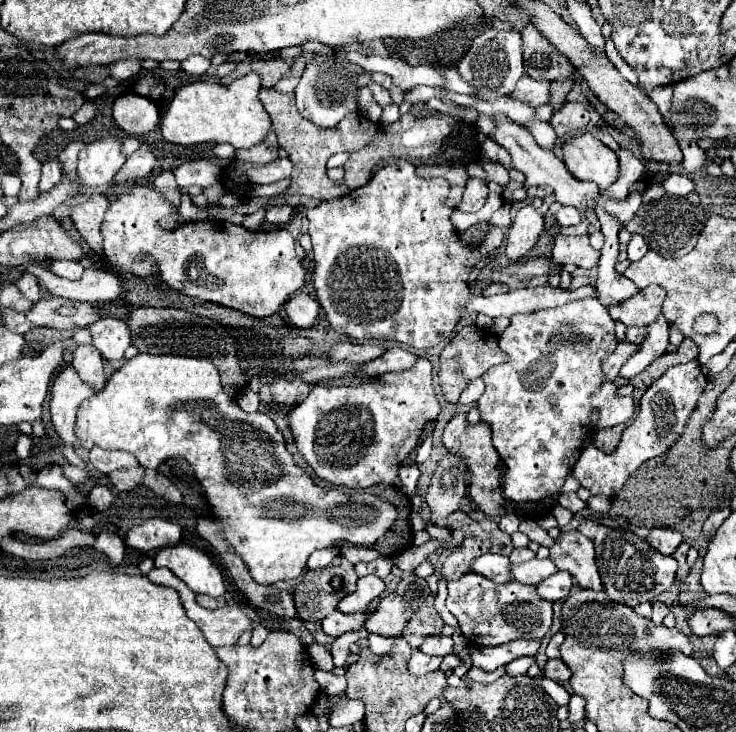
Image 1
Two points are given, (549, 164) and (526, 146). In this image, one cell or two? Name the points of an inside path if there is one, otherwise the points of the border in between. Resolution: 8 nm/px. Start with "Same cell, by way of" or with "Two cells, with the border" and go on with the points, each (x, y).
Same cell, by way of (538, 154)

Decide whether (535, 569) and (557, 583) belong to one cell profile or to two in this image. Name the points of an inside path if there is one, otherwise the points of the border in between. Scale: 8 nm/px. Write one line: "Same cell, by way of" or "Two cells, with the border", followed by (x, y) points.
Two cells, with the border (536, 585), (542, 582), (542, 580), (548, 578), (548, 576), (551, 576), (552, 574), (555, 574), (559, 571)

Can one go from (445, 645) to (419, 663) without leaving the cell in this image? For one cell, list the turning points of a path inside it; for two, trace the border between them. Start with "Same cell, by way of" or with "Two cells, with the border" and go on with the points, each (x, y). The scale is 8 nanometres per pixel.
Two cells, with the border (420, 649), (422, 652), (424, 652), (424, 654), (443, 657)

